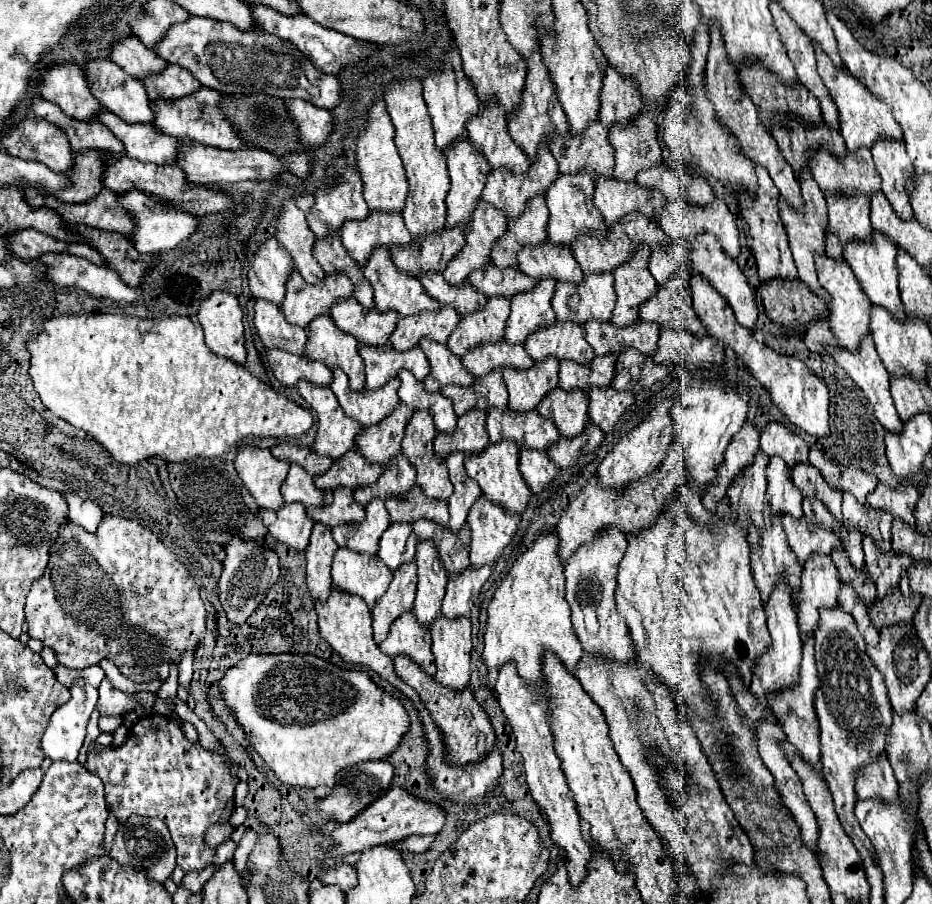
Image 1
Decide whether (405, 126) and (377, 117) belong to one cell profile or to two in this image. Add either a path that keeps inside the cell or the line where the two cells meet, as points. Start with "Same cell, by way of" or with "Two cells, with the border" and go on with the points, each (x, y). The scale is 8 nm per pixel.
Two cells, with the border (384, 99), (388, 114), (391, 116), (392, 124), (395, 128), (395, 143), (404, 165), (406, 178), (408, 179), (409, 192), (406, 198), (406, 206)

